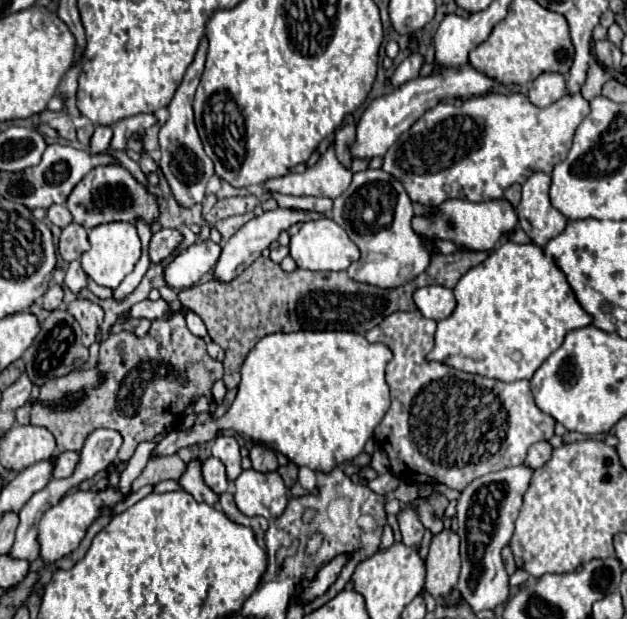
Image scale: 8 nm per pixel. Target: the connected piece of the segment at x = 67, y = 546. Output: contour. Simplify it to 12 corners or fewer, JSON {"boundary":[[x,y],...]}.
{"boundary":[[112,487],[64,495],[38,523],[46,567],[70,555],[104,503]]}

